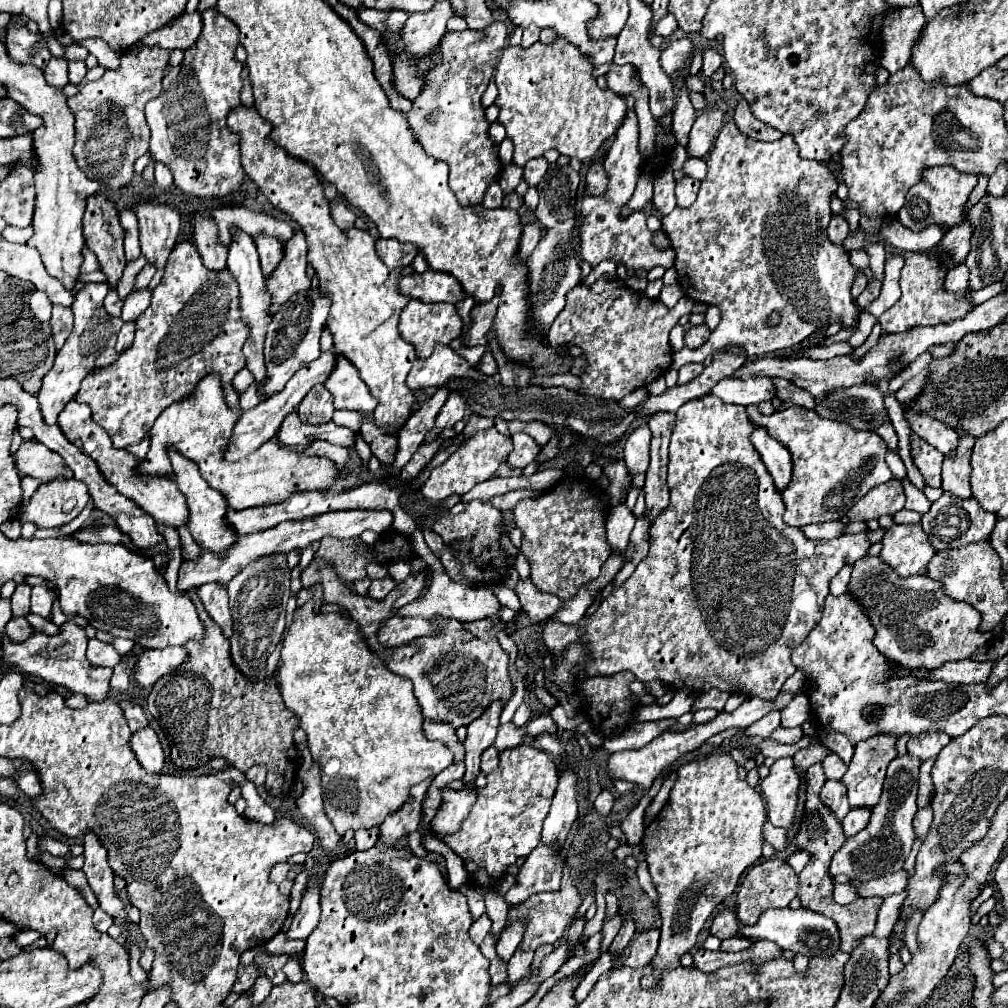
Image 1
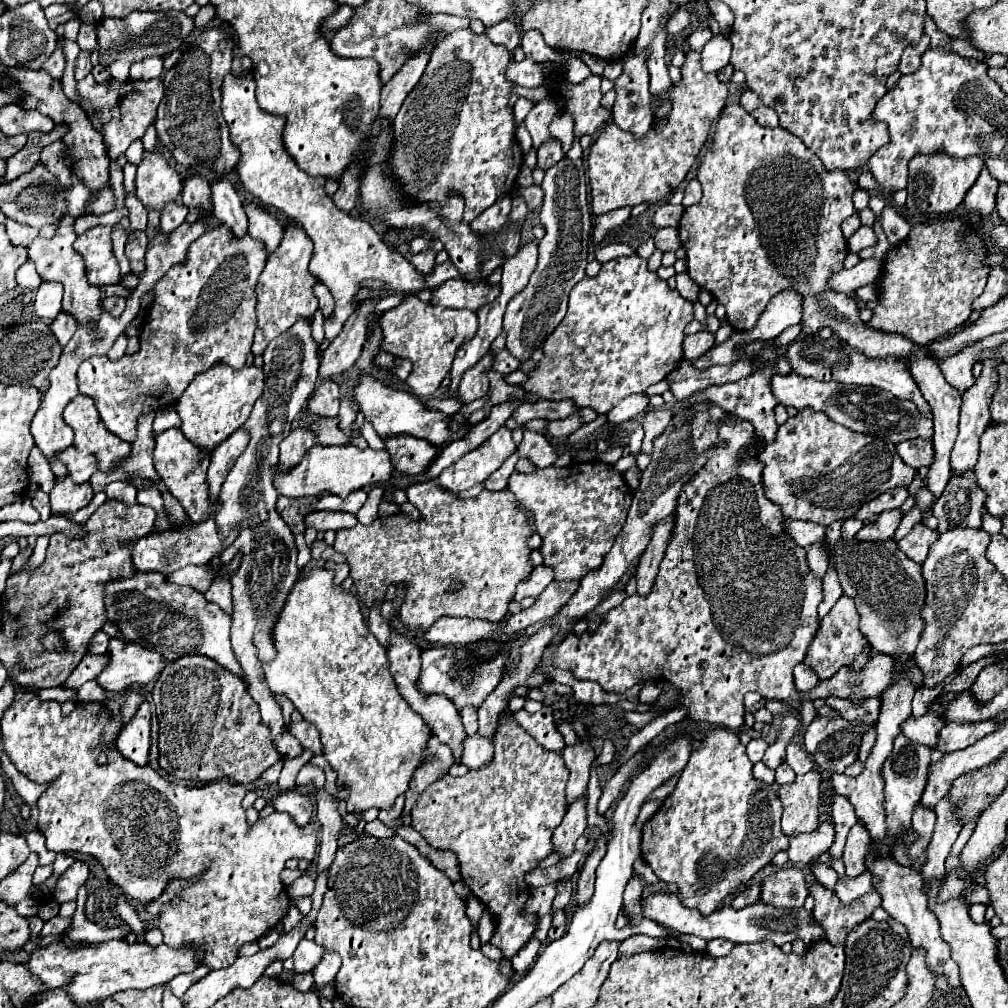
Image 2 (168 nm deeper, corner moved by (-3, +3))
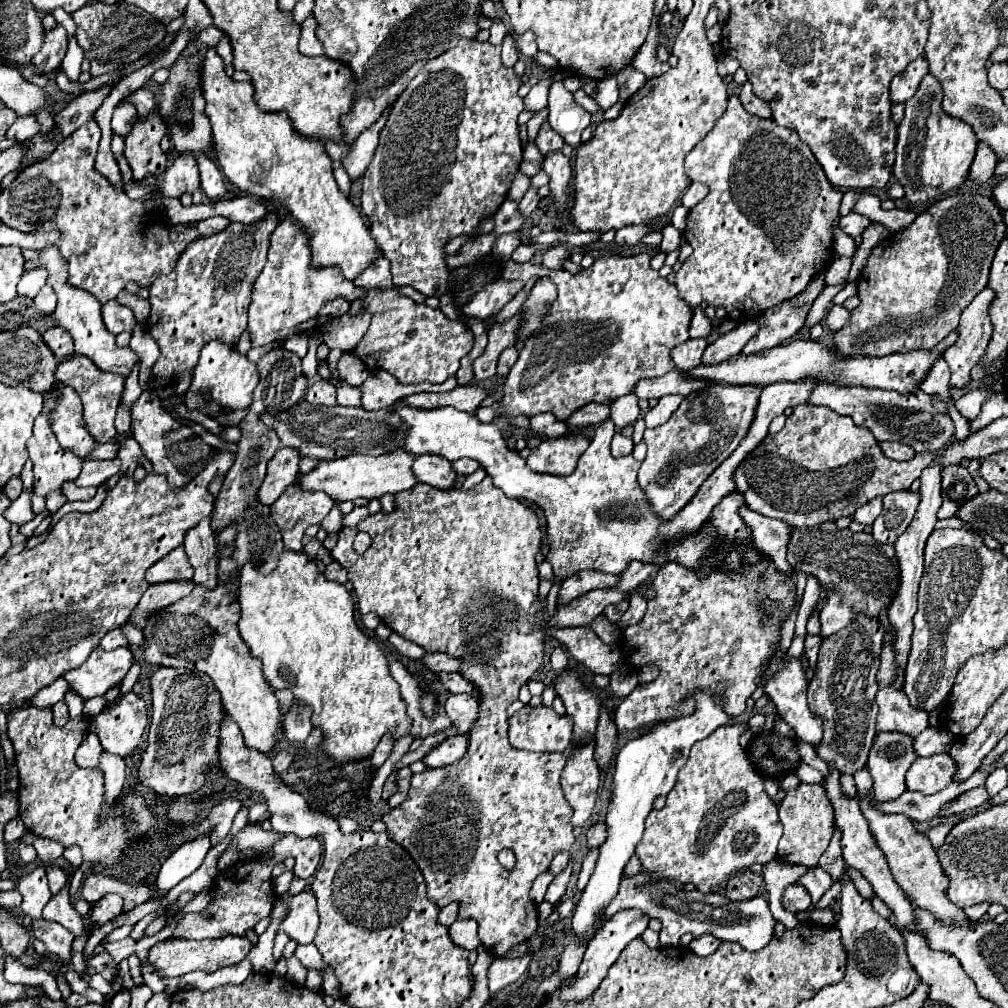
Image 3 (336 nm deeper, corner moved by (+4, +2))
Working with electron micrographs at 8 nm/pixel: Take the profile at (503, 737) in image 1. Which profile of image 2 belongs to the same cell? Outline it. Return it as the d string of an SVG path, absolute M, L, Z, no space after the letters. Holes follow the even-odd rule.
M545 704L535 714L529 714L527 710L519 710L513 716L519 722L519 726L523 726L527 730L527 734L533 736L545 750L551 750L551 752L563 752L565 750L565 742L563 742L563 736L559 734L559 730L555 726L551 706Z

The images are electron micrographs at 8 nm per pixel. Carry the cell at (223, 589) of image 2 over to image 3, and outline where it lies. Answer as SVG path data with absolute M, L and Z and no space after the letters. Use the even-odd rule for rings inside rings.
M210 519L198 523L196 529L188 531L184 539L186 555L194 567L194 583L204 585L206 589L214 589L218 585L218 555L216 555L216 539L210 529Z

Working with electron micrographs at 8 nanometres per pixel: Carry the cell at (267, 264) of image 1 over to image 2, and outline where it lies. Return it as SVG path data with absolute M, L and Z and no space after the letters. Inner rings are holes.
M247 204L245 214L249 218L249 234L255 240L261 240L267 252L273 252L283 240L283 226L269 212L255 204Z

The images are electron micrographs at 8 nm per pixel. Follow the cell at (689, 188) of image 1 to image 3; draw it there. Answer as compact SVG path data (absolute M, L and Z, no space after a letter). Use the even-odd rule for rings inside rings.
M690 183L688 189L684 191L680 203L686 207L686 209L692 209L696 203L700 203L708 193L708 187L702 185L702 183Z

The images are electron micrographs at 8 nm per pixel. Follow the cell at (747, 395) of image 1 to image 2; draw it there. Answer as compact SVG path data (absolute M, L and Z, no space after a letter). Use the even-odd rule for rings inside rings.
M775 374L771 380L771 388L777 402L783 406L795 406L797 410L805 410L811 406L817 412L825 412L833 422L841 422L855 432L885 436L893 444L911 438L933 438L933 418L921 418L919 408L913 402L899 400L893 394L887 394L885 390L879 390L875 386L843 386L839 382L819 382L815 378L803 378L797 374Z

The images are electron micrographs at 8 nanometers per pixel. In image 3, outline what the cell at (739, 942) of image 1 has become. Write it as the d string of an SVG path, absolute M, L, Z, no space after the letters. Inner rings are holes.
M702 935L700 939L692 939L692 943L690 943L690 949L696 953L696 955L702 955L702 957L706 957L706 955L712 955L718 947L720 947L720 939L716 939L714 935Z

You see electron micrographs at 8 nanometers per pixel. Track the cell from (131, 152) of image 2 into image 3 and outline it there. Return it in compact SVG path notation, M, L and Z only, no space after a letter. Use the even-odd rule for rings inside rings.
M122 99L120 103L118 103L118 107L114 109L114 115L112 115L112 131L116 133L116 135L120 135L120 137L128 137L128 133L132 131L130 127L132 127L132 123L130 121L134 121L134 117L136 117L136 107L130 103L130 101L126 101L126 99Z

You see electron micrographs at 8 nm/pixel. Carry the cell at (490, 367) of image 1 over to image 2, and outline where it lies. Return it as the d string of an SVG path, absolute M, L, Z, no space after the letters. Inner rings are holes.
M501 350L495 360L493 360L493 370L499 372L499 374L509 374L509 372L515 372L517 368L521 366L521 362L517 358L511 358L511 352L509 350Z

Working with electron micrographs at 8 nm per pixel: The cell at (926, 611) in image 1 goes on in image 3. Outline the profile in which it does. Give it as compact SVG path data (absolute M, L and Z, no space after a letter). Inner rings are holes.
M832 521L822 523L820 527L798 527L792 533L790 545L788 545L788 563L792 565L794 571L804 571L808 575L814 575L824 587L830 589L830 599L820 611L820 623L822 623L822 637L830 637L844 627L848 627L856 615L866 615L866 617L880 617L880 611L888 609L892 599L896 597L898 589L898 559L894 545L878 543L870 533L852 533L850 529L836 529Z

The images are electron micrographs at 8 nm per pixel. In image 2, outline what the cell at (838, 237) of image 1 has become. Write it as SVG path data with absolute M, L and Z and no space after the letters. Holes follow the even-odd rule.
M855 212L855 214L851 214L851 216L843 222L843 226L841 226L841 228L843 228L843 236L845 236L845 238L851 238L851 236L859 230L859 226L861 226L859 214Z

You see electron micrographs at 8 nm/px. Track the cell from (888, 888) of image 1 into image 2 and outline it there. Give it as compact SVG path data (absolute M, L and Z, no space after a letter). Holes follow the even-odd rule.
M865 872L857 878L847 878L841 876L833 888L833 892L843 900L843 902L853 902L855 898L867 894L869 890L873 890L873 876L871 872Z

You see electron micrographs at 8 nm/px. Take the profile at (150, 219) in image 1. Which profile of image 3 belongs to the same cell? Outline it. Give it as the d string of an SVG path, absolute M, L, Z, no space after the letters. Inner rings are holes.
M154 111L146 121L136 121L132 133L126 137L124 157L128 159L134 179L146 177L162 179L166 173L166 155L160 149L160 139L166 135L166 125Z

